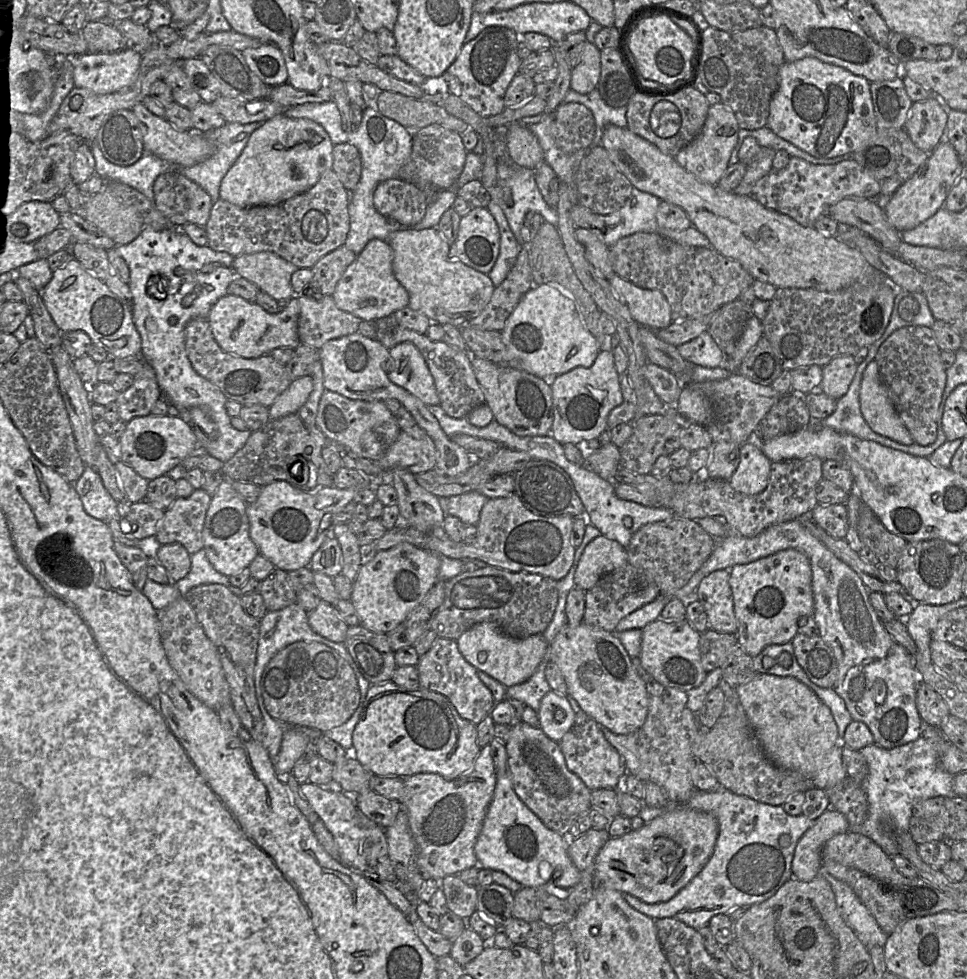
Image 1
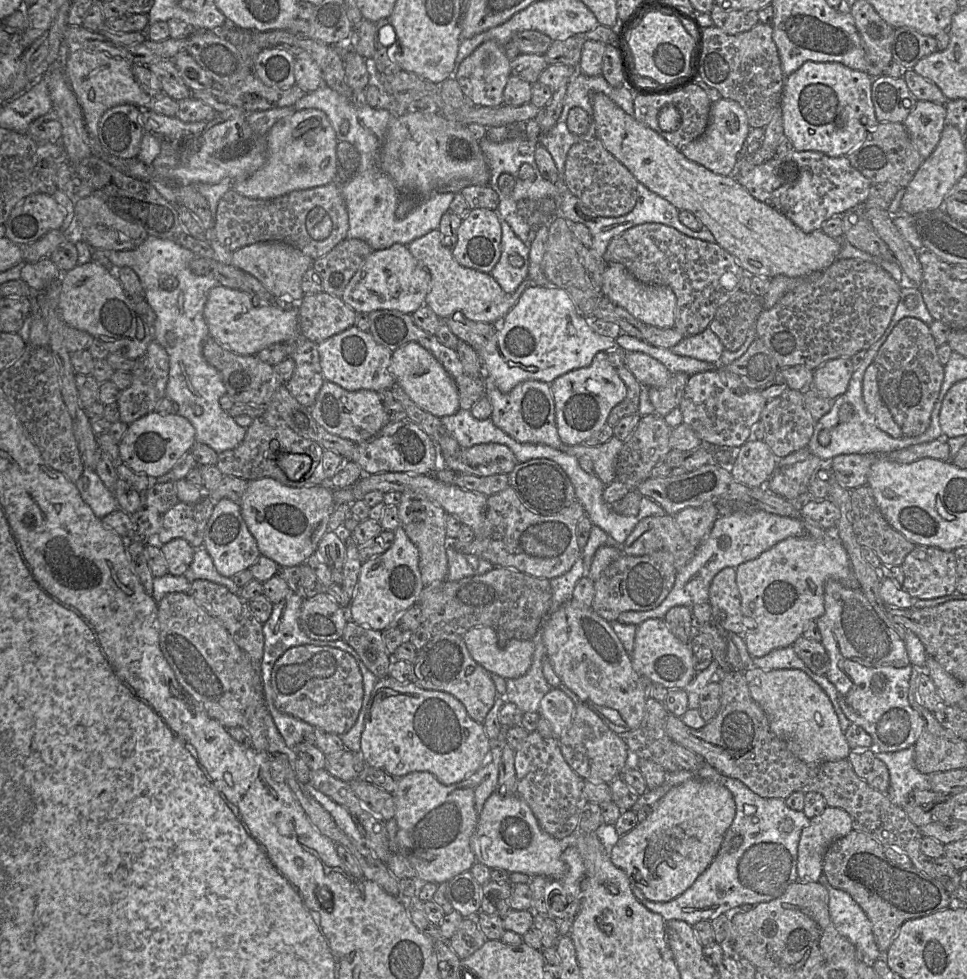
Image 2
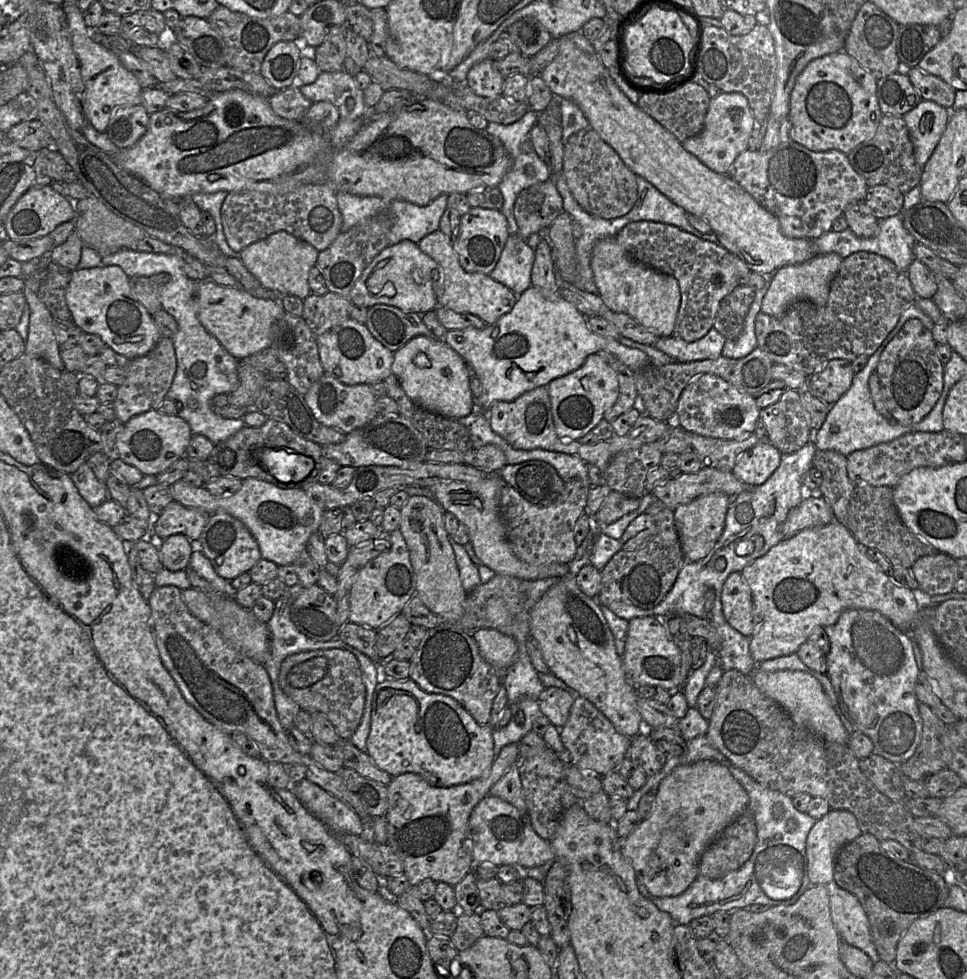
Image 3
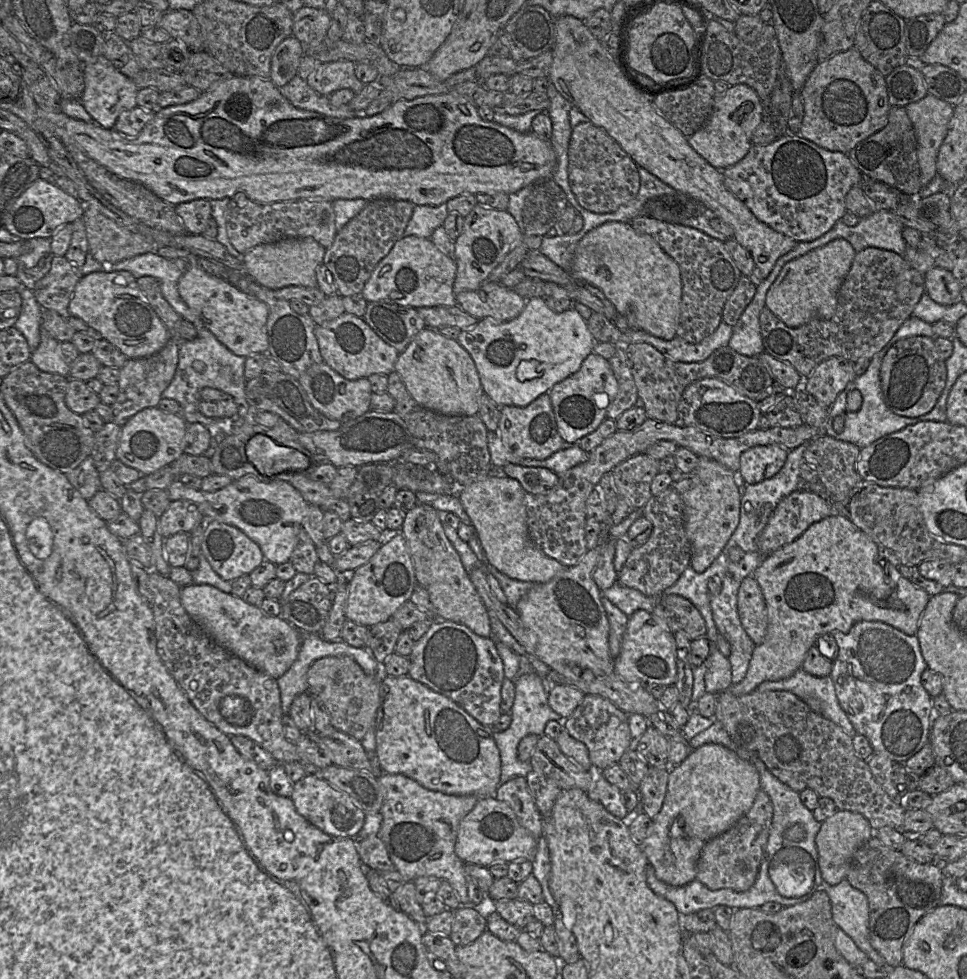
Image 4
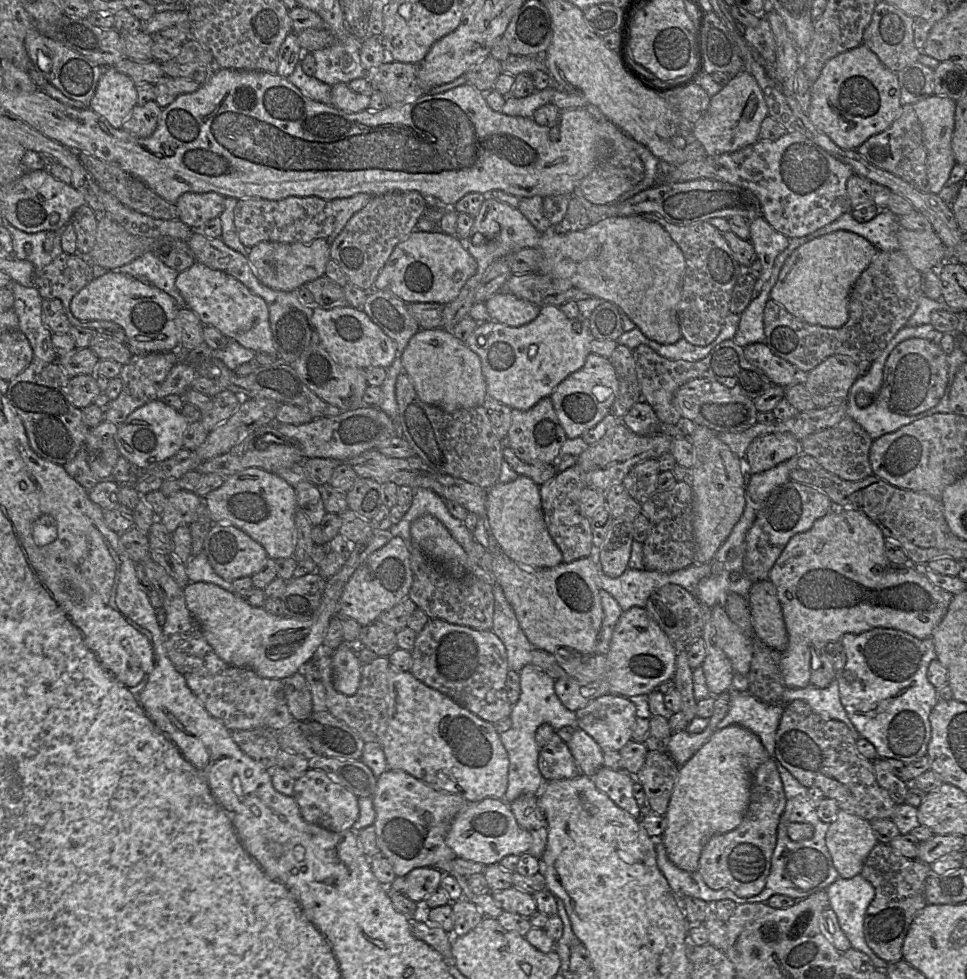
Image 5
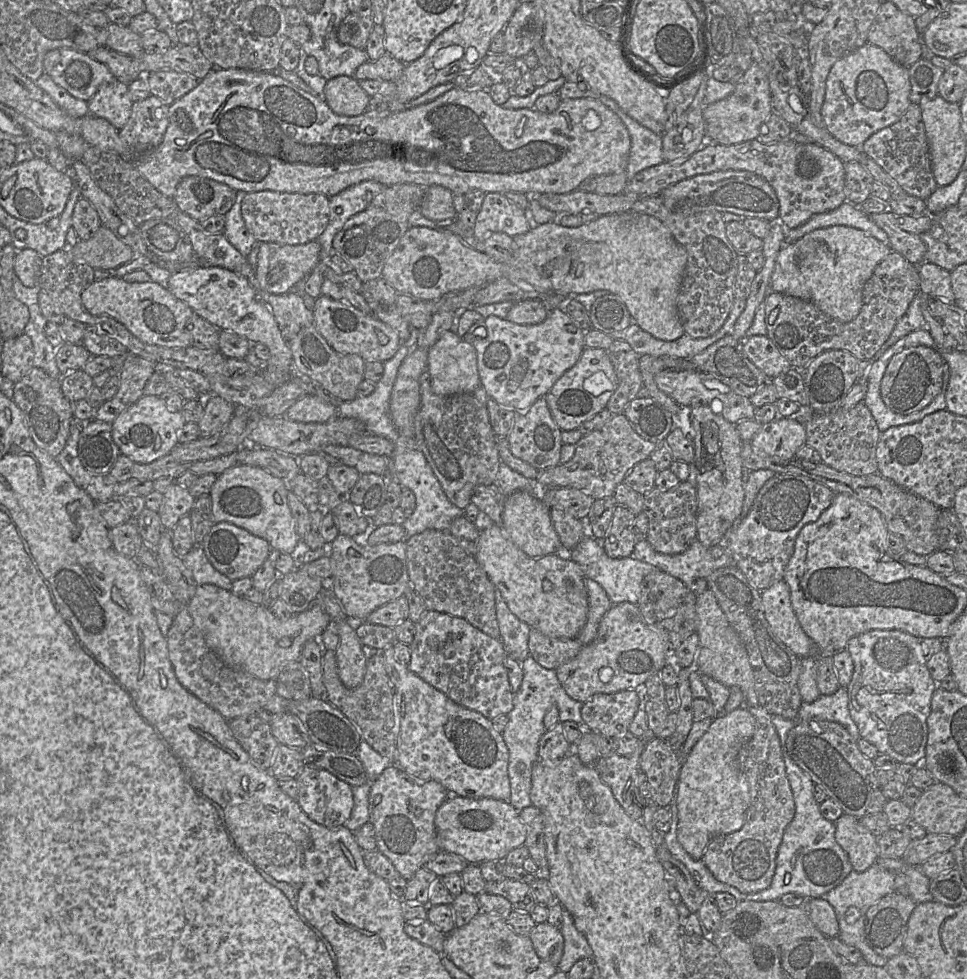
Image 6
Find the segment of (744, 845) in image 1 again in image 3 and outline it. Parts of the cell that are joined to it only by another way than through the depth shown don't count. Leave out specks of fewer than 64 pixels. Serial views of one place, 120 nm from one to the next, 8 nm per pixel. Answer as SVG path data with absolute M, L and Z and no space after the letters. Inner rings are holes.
M730 765L728 769L746 790L750 799L747 813L753 816L757 828L757 842L751 857L738 870L720 879L708 879L698 875L690 886L677 896L655 897L647 890L642 879L636 879L640 894L659 910L667 912L675 924L689 925L692 920L701 916L711 916L717 911L743 909L751 904L791 905L814 885L808 877L806 840L817 820L806 812L798 811L791 797L761 785L734 765ZM789 819L796 821L793 832L787 831L786 828Z

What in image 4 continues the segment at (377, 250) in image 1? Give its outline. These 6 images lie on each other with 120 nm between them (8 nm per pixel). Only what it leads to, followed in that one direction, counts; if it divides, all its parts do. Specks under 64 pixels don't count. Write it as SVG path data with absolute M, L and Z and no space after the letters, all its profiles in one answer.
M403 236L377 264L361 293L367 302L385 301L413 308L455 306L456 271L455 259L443 254L430 238Z

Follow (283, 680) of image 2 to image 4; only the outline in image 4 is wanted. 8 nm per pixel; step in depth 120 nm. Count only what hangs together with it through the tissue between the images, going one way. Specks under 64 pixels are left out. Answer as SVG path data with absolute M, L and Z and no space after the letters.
M350 656L323 657L311 664L307 672L308 693L311 698L319 699L326 707L332 726L361 741L367 731L375 726L377 710L380 704L381 682L372 675L368 675L359 664Z

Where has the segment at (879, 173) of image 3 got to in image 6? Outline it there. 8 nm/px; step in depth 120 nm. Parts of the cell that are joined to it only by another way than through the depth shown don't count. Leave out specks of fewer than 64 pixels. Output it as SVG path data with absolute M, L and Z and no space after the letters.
M910 103L896 123L872 134L861 145L861 150L887 172L908 195L925 201L938 188L931 169L929 144L919 104Z

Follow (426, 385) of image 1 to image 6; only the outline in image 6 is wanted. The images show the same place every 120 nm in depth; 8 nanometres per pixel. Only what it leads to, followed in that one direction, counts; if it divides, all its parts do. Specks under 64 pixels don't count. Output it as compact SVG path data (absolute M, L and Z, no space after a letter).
M451 330L444 332L429 349L426 372L430 376L431 389L436 395L472 394L480 385L475 347Z

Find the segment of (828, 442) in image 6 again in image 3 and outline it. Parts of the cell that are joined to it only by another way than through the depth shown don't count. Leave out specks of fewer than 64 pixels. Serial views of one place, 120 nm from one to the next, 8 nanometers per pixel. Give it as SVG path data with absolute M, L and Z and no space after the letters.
M817 450L812 462L821 472L819 489L832 508L834 520L846 526L848 505L855 488L847 474L847 456L833 450Z

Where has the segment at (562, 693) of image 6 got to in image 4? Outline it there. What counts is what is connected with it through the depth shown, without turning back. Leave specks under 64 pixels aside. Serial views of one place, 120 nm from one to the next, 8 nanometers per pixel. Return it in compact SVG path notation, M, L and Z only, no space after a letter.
M536 672L522 674L514 680L515 698L509 712L512 718L511 724L505 731L493 732L494 740L500 752L501 776L500 784L516 776L526 777L533 770L529 761L520 761L517 757L518 744L522 738L529 734L542 736L544 729L550 720L558 721L563 726L563 718L554 712L548 704L548 693L543 685L543 678Z

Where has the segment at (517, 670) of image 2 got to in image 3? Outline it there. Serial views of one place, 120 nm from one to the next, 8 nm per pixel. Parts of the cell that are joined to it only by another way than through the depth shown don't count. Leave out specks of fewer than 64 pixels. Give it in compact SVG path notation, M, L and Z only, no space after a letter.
M480 628L473 632L482 657L497 670L507 670L515 661L518 651L516 640L493 628Z

